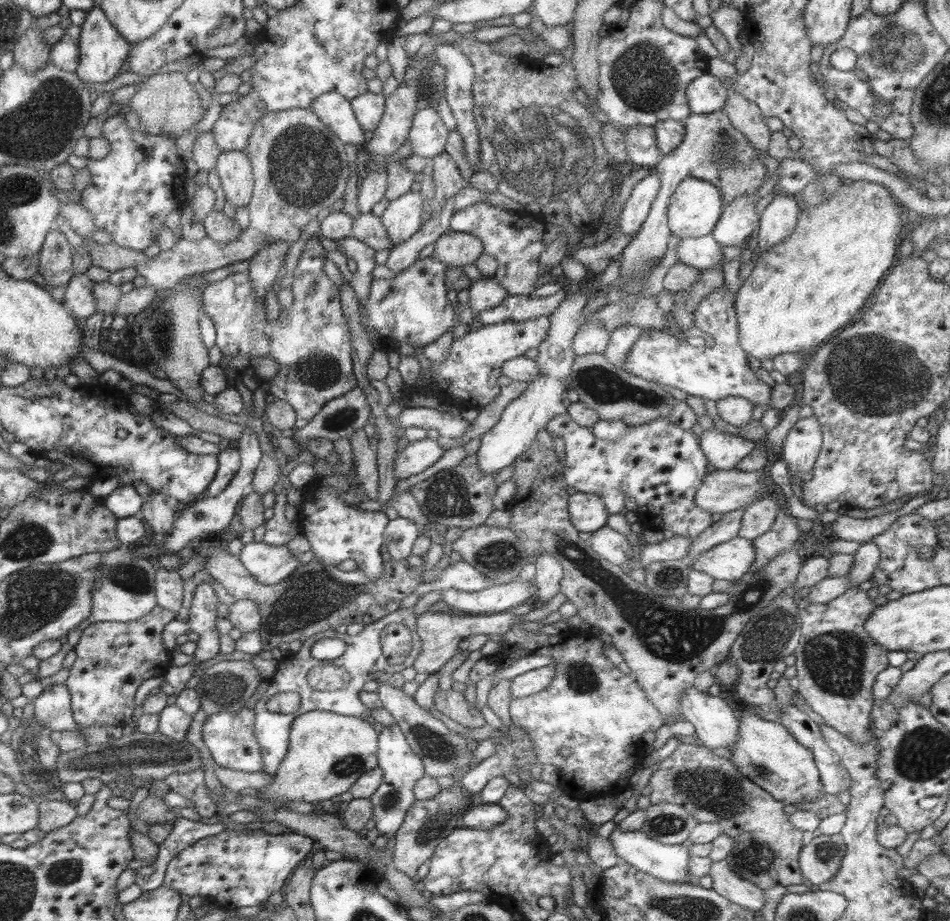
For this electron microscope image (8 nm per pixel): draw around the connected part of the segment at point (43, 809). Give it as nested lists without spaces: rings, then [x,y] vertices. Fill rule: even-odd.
[[[43,797],[37,800],[39,818],[36,829],[43,833],[53,832],[67,826],[73,818],[77,817],[77,810],[69,806],[68,802],[61,797]]]

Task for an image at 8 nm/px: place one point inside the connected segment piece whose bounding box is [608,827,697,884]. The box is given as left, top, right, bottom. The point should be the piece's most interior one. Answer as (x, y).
(667, 862)

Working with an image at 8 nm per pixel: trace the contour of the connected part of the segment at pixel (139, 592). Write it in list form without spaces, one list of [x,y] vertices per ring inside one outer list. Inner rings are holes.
[[[120,544],[101,554],[101,565],[91,591],[90,615],[71,630],[81,632],[90,623],[97,621],[131,622],[145,616],[156,605],[153,589],[156,569],[153,560],[135,557],[128,545]]]

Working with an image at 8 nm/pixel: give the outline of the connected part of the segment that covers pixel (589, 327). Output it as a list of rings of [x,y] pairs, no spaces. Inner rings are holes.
[[[597,320],[585,322],[575,333],[575,337],[571,341],[571,350],[575,356],[604,354],[609,334],[610,332],[607,332]]]

